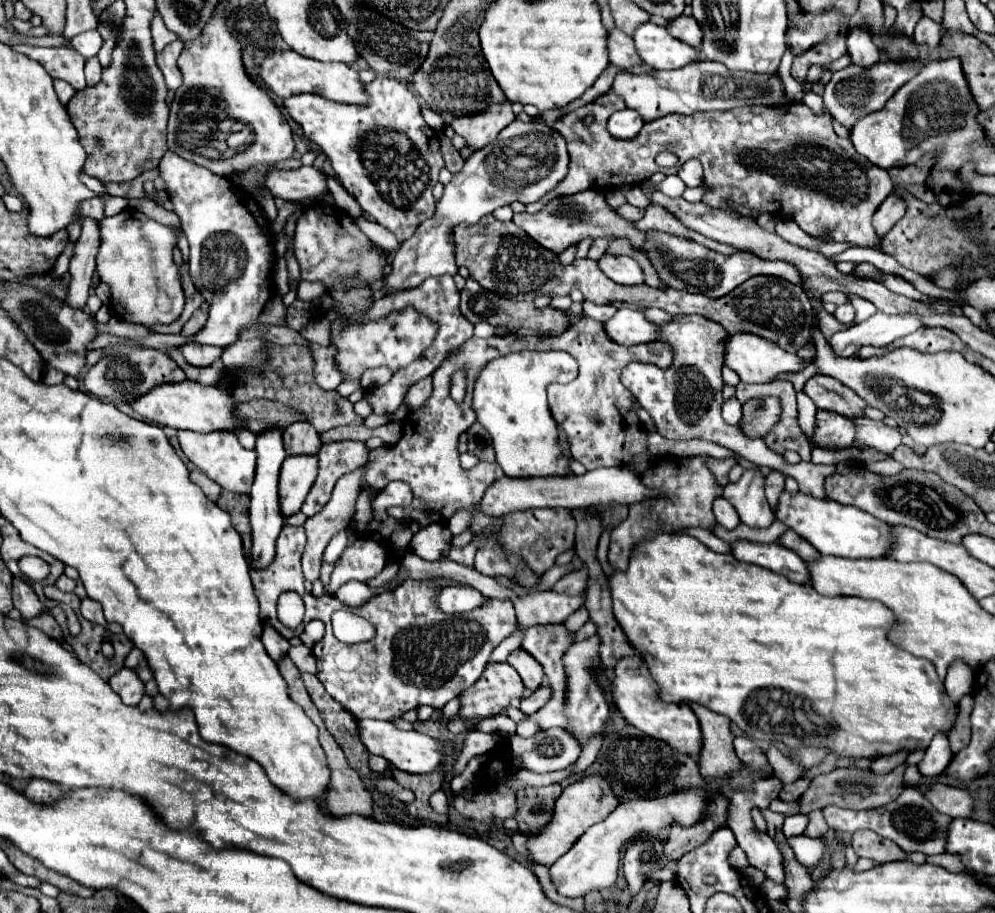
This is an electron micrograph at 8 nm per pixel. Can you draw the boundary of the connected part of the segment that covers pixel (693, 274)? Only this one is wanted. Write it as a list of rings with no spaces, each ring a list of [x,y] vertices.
[[[646,231],[646,241],[644,241],[644,253],[658,271],[660,279],[672,287],[672,289],[686,289],[688,293],[702,293],[706,297],[718,299],[728,295],[732,289],[736,289],[740,283],[750,279],[752,275],[776,275],[784,277],[786,281],[792,281],[794,285],[804,285],[804,277],[800,271],[788,263],[788,261],[770,261],[770,259],[760,259],[752,257],[750,253],[734,253],[734,255],[722,255],[716,253],[692,239],[686,237],[676,237],[664,231]]]

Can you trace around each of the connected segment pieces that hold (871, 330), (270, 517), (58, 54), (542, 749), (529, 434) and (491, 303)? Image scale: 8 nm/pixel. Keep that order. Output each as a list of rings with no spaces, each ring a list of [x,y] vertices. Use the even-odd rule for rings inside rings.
[[[878,311],[870,319],[832,335],[830,345],[838,357],[852,357],[864,345],[886,347],[894,339],[906,337],[920,327],[924,327],[924,323],[918,313],[886,315]]]
[[[270,427],[256,435],[256,453],[258,453],[256,477],[254,477],[254,485],[250,491],[250,525],[252,525],[250,559],[258,567],[266,567],[274,557],[276,537],[280,535],[284,527],[284,517],[280,511],[280,497],[278,497],[278,475],[280,475],[282,461],[286,459],[286,451],[284,451],[280,427]]]
[[[16,45],[14,49],[34,61],[38,61],[52,79],[62,79],[62,81],[70,83],[74,89],[86,87],[86,81],[84,81],[86,57],[82,57],[80,53],[70,51],[66,47],[42,49],[42,47],[30,47],[30,45]]]
[[[554,727],[532,737],[510,735],[508,753],[526,771],[548,773],[568,767],[580,757],[580,745],[564,729]]]
[[[524,351],[496,357],[484,365],[474,383],[474,413],[478,423],[490,433],[496,461],[508,477],[562,477],[568,469],[558,447],[556,421],[548,409],[546,387],[550,383],[570,383],[578,375],[578,365],[564,351]]]
[[[472,277],[466,279],[466,287],[462,289],[460,295],[462,295],[460,309],[462,309],[464,317],[468,317],[472,323],[488,321],[492,325],[504,325],[510,331],[516,331],[520,335],[528,335],[528,333],[536,333],[536,335],[560,335],[570,325],[570,317],[566,313],[562,313],[562,311],[552,309],[552,307],[534,309],[532,301],[508,301],[508,299],[498,297],[494,293],[488,295]]]

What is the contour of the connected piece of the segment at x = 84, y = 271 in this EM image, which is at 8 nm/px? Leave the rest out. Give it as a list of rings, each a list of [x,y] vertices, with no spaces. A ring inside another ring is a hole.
[[[84,219],[82,223],[82,235],[76,243],[74,257],[70,261],[70,287],[68,295],[64,299],[66,305],[72,305],[74,309],[84,309],[90,289],[90,279],[96,269],[96,249],[100,245],[100,233],[98,233],[98,221]]]

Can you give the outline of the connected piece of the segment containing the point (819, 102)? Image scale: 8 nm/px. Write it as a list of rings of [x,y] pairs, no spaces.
[[[809,91],[804,95],[802,103],[807,105],[816,115],[823,114],[824,104],[822,97],[813,91]]]

